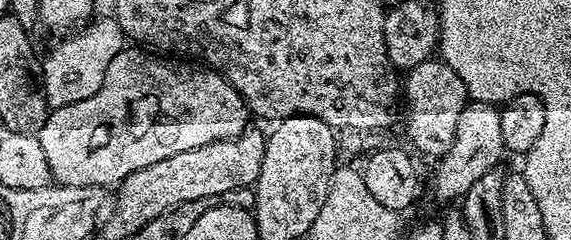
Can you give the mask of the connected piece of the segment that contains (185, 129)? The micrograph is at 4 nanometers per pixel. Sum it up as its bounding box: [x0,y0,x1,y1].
[37,46,249,190]

